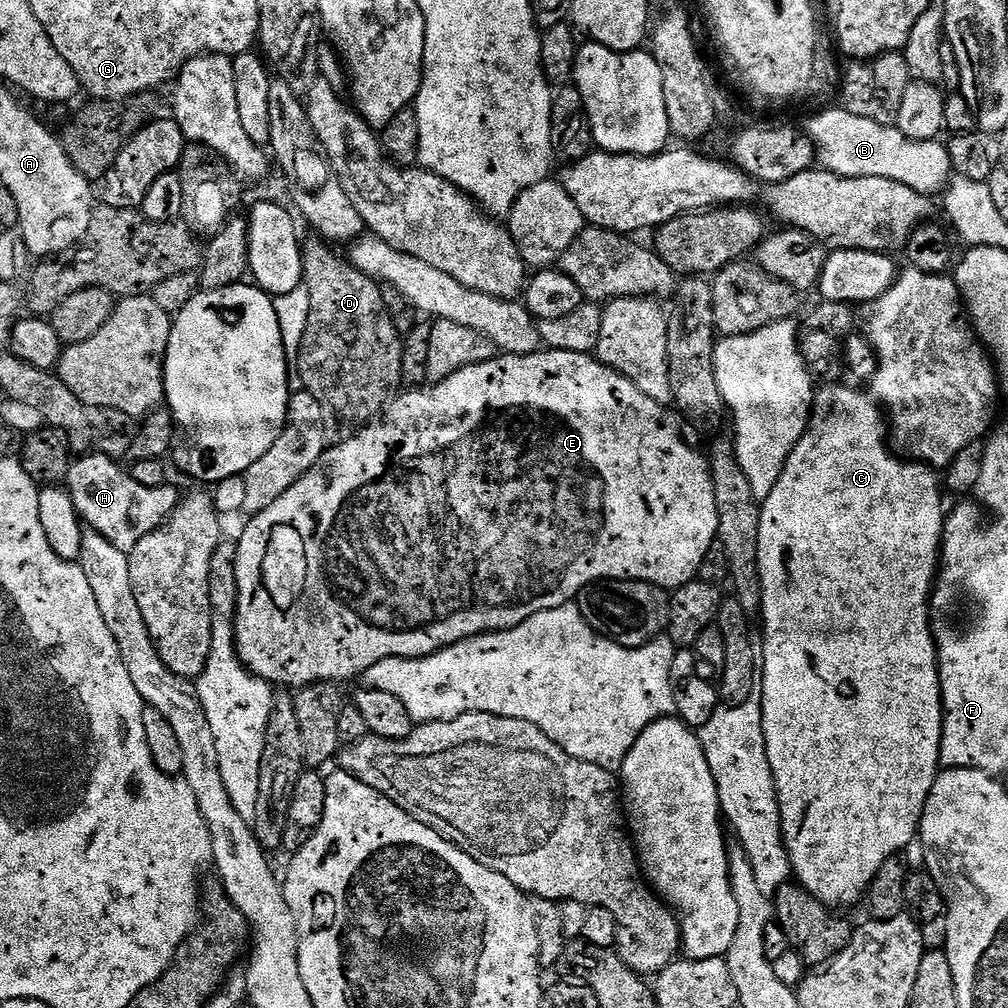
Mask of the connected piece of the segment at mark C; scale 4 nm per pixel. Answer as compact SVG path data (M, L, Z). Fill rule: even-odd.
M832 384L815 393L808 429L794 446L790 458L786 458L778 486L774 486L762 501L758 526L758 566L764 616L764 652L762 648L762 675L758 687L762 690L766 754L769 755L780 803L780 829L792 863L792 876L814 894L814 898L833 910L844 910L840 908L848 908L859 900L861 903L872 885L874 874L882 870L891 856L903 853L904 847L917 839L928 795L942 768L940 739L944 733L944 705L940 699L940 665L936 662L936 643L932 637L930 597L944 538L944 496L936 477L939 475L929 465L901 458L890 451L886 443L885 413L881 405L867 391L864 392Z

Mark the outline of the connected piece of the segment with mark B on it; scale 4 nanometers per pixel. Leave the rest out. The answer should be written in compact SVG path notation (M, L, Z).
M842 106L814 117L806 127L806 134L816 146L819 163L839 176L890 178L894 182L902 182L902 186L910 186L910 190L936 194L953 175L947 147L939 139L911 140L891 124L858 118Z

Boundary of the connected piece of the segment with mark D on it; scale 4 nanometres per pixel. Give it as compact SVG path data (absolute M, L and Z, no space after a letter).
M315 235L303 241L304 278L302 286L310 294L310 322L302 338L294 368L300 371L303 391L327 406L337 421L364 426L377 419L402 388L402 334L390 322L381 285L362 274L343 255L332 253L333 245Z

